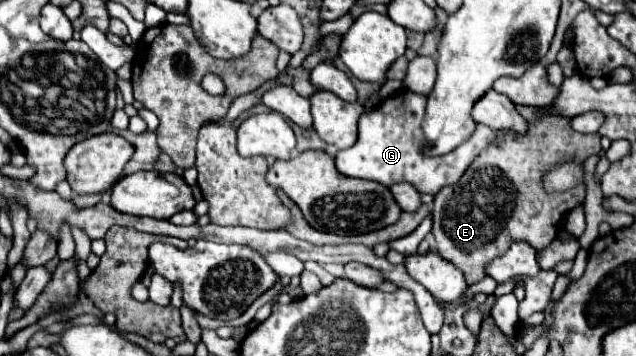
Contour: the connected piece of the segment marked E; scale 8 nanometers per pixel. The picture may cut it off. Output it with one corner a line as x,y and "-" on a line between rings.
516,106
516,110
528,120
528,136
516,136
512,132
498,132
496,138
490,142
490,146
480,152
480,156
466,168
462,178
456,184
450,184
442,188
434,196
434,226
432,234
436,240
436,248
440,256
452,264
456,264
458,270
464,272
466,282
472,286
478,280
484,278
484,264
488,260
494,260
496,256
502,256
508,250
508,244
512,240
528,240
536,250
542,250
548,246
556,236
560,222
566,212
578,206
578,202
584,202
586,186
580,184
572,190
566,190
562,194
548,194
542,186
542,176
548,172
548,168
554,168
562,162
570,160
586,160
592,154
600,154
600,136
598,134
580,134
570,128
570,118
554,116
550,112
544,112
546,108
528,108
528,106

